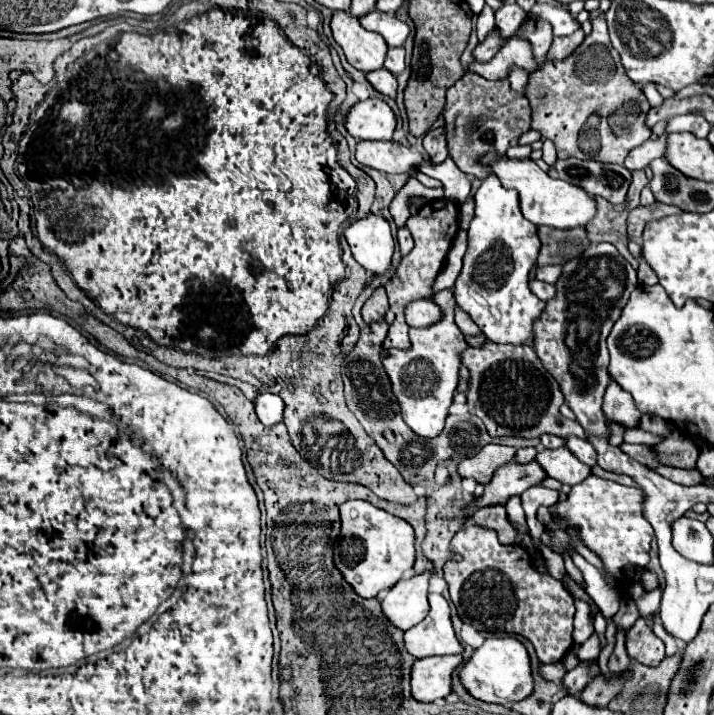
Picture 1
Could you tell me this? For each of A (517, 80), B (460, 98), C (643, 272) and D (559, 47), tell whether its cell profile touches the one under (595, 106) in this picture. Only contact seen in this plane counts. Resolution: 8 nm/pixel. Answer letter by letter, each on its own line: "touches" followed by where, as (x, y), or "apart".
A: touches (526, 83)
B: touches (530, 109)
C: apart
D: touches (569, 54)

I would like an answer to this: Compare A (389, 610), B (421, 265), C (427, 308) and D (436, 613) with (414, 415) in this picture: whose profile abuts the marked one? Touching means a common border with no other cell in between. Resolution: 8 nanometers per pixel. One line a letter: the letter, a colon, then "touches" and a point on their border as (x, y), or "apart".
A: apart
B: touches (400, 348)
C: touches (423, 327)
D: apart

